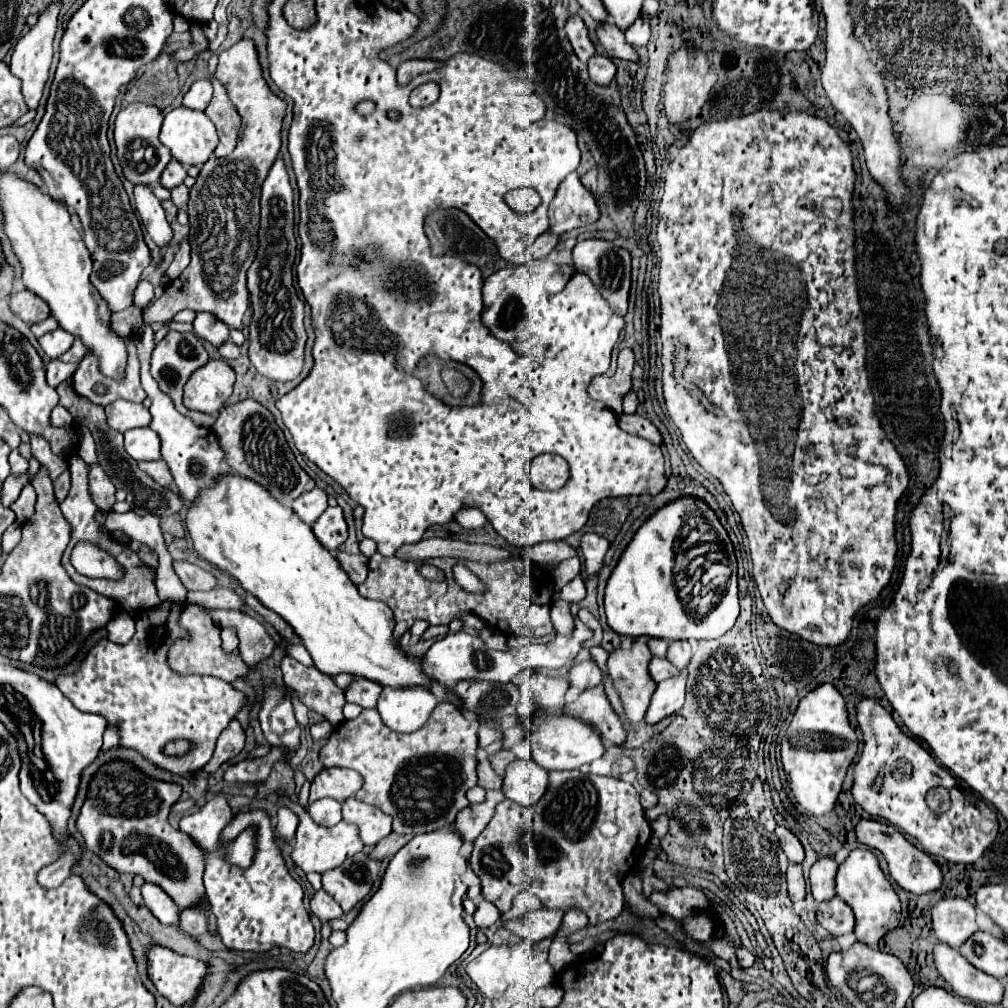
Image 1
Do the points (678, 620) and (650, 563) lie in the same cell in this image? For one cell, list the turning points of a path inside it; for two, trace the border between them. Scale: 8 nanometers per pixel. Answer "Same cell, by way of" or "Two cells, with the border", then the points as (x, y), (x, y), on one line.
Same cell, by way of (657, 593)

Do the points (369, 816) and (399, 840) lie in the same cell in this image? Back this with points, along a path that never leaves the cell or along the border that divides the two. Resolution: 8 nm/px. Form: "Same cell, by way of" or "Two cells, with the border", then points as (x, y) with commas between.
Two cells, with the border (367, 849), (370, 849), (372, 848), (372, 846), (377, 845), (379, 841), (382, 841), (385, 837), (387, 837), (387, 835), (390, 835), (392, 832)

